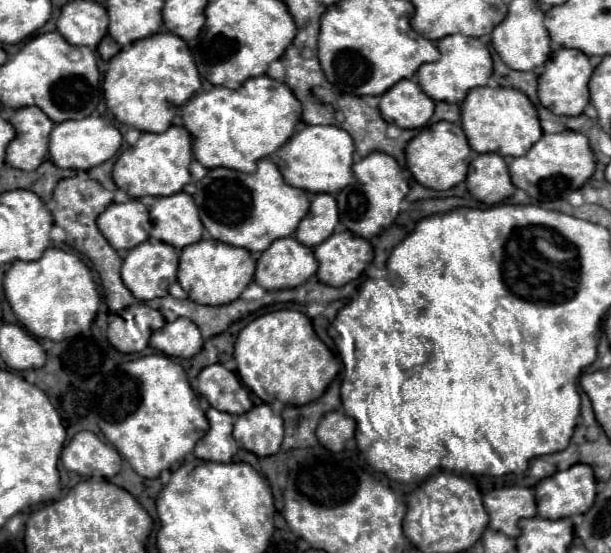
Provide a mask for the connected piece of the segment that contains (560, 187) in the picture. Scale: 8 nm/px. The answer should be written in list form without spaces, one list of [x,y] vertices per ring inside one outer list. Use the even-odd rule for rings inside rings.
[[[563,130],[559,134],[543,134],[537,144],[531,146],[531,150],[525,156],[513,158],[509,164],[511,180],[517,188],[527,190],[531,198],[535,200],[557,200],[561,194],[573,192],[581,188],[595,170],[593,152],[589,148],[589,142],[583,134],[573,130]]]

